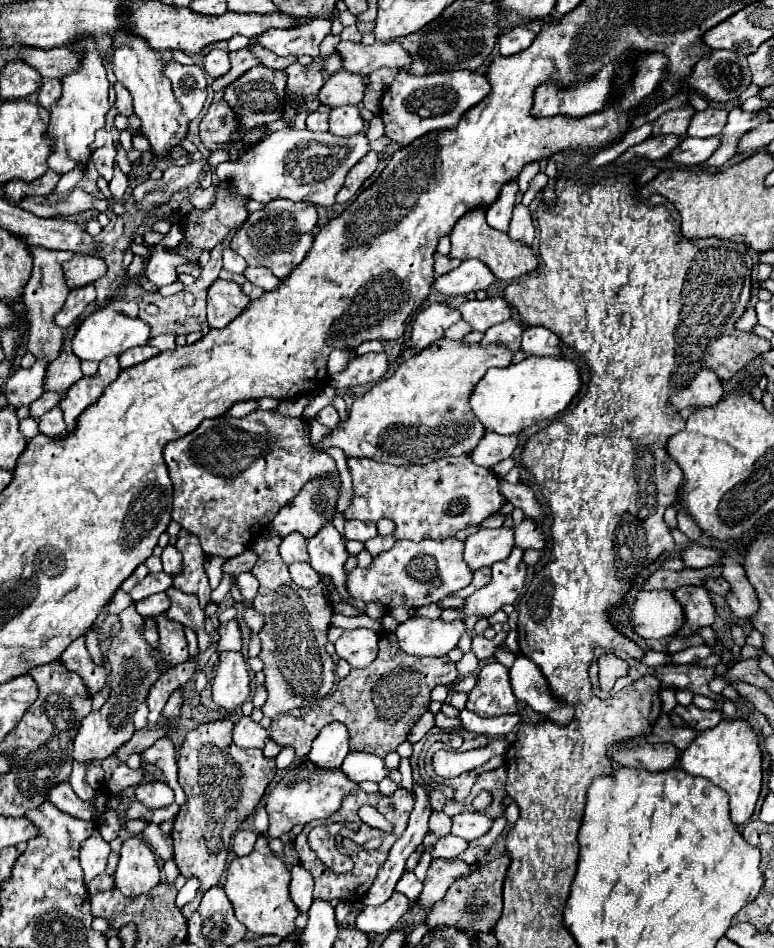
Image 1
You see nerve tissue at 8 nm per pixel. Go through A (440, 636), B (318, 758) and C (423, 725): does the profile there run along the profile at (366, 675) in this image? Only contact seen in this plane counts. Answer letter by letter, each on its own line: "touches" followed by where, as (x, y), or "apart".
A: touches (413, 654)
B: touches (325, 726)
C: touches (415, 722)

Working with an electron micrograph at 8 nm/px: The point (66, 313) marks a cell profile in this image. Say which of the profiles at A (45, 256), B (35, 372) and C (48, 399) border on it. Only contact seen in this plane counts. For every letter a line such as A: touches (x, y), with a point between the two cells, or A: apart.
A: touches (57, 312)
B: apart
C: apart

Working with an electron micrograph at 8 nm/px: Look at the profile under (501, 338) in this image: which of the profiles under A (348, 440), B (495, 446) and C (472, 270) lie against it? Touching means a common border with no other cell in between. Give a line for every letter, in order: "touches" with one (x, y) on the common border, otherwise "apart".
A: touches (497, 344)
B: apart
C: apart

